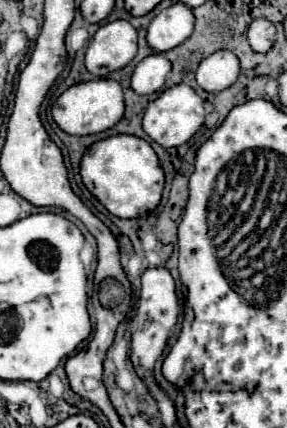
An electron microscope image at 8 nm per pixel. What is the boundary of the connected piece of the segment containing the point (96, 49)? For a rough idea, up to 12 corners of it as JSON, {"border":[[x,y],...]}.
{"border":[[129,21],[99,27],[85,53],[87,71],[105,77],[137,53]]}

